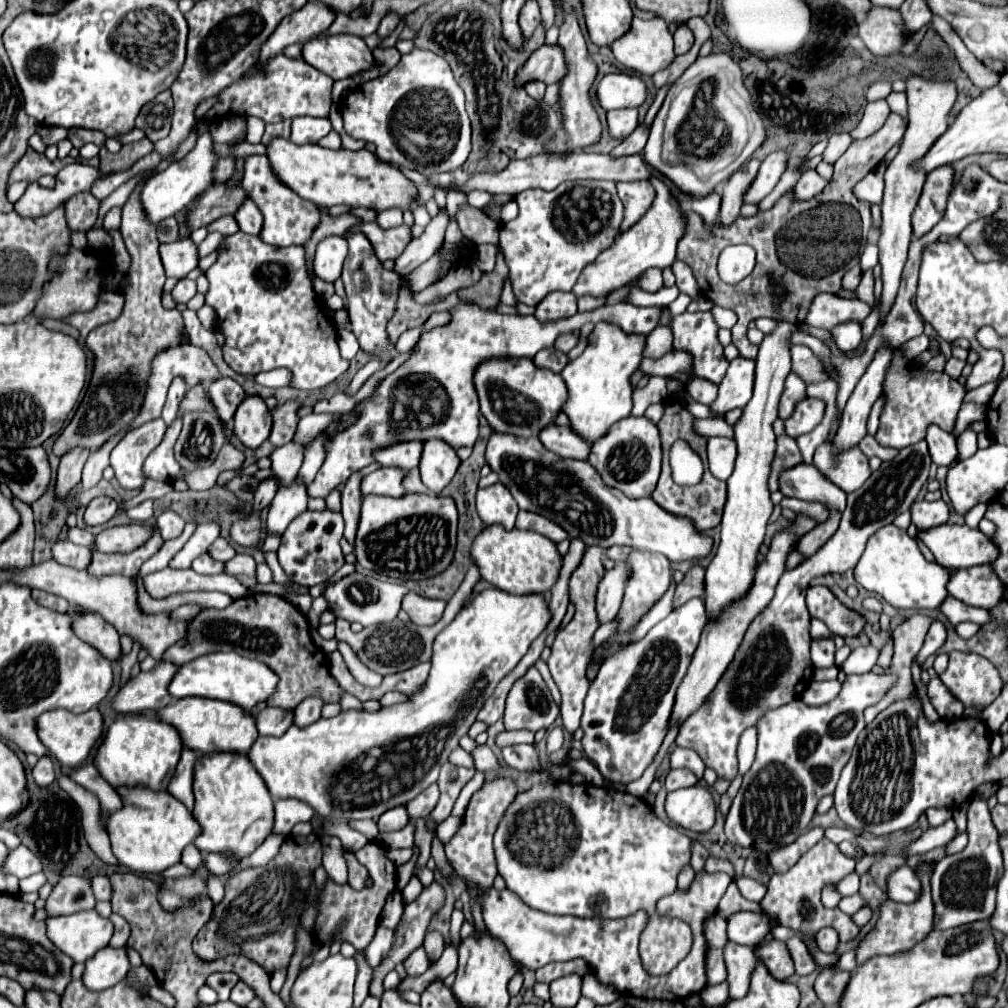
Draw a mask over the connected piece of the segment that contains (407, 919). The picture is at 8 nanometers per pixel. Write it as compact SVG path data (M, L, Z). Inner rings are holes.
M433 882L429 888L425 888L425 890L421 892L421 896L419 896L413 904L405 906L405 912L403 912L403 916L401 916L401 922L399 922L397 928L395 928L393 946L391 946L391 950L387 952L385 960L373 970L373 978L371 978L371 984L369 984L369 996L375 996L375 998L381 998L381 996L383 996L383 992L385 992L385 988L383 988L383 978L385 978L399 962L403 962L415 948L419 948L419 946L423 944L423 938L425 938L425 930L427 930L427 926L429 926L429 920L431 920L431 916L443 906L443 900L445 900L445 894L443 894L441 884Z

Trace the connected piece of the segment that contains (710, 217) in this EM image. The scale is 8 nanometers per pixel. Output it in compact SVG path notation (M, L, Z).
M711 192L707 196L693 198L693 206L691 208L693 208L693 212L701 214L707 224L715 224L717 218L719 218L719 206L721 206L719 192Z

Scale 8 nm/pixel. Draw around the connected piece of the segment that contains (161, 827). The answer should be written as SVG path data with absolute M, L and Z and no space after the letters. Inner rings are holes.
M117 786L123 806L105 820L115 858L133 872L157 874L181 860L181 852L199 834L199 824L187 812L183 802L167 792L155 792L149 786Z

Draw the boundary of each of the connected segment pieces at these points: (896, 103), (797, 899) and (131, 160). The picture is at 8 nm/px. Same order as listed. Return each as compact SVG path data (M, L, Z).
M891 92L887 96L887 104L889 104L891 112L901 114L903 118L907 116L907 96L905 96L905 92Z
M823 838L807 854L803 854L793 868L789 868L783 874L771 876L767 896L759 902L759 906L777 922L777 926L787 926L791 930L803 932L803 936L807 938L813 938L817 930L825 926L833 926L839 932L841 942L851 942L859 936L861 928L857 928L857 924L847 914L827 910L821 904L821 888L829 882L839 882L851 870L855 870L855 862L849 860L845 854L841 854L833 842Z
M149 138L141 142L133 142L133 144L123 144L123 148L117 154L111 154L105 148L101 148L99 150L99 170L107 174L129 170L139 158L143 158L151 150L153 150L153 142Z

